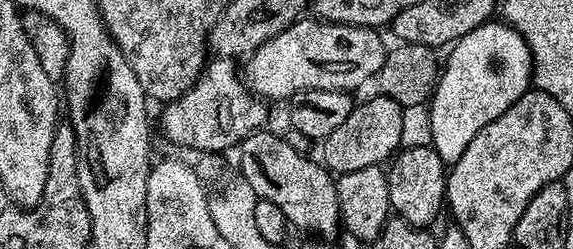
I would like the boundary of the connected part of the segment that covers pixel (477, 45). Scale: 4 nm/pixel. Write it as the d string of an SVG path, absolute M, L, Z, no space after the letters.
M500 19L490 20L482 27L470 31L470 35L451 46L449 53L452 54L449 55L448 61L446 57L440 82L432 92L429 115L432 127L431 146L438 151L445 166L451 167L458 159L462 159L463 153L474 143L475 136L480 131L501 117L523 93L529 92L534 81L534 60L524 36L513 25Z

